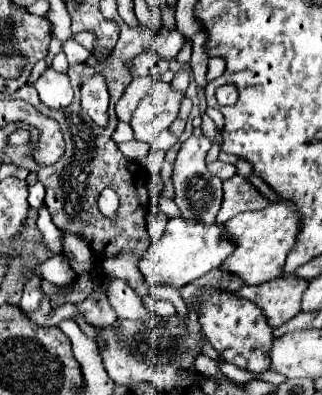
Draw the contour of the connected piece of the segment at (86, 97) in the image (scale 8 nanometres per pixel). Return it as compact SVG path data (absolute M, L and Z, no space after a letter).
M93 75L81 87L81 107L99 127L105 127L107 125L107 105L109 105L109 93L107 93L105 79L101 75Z

